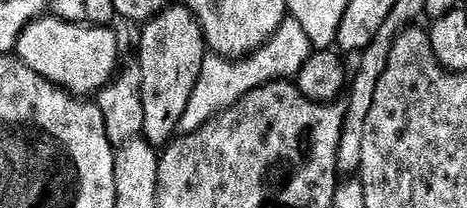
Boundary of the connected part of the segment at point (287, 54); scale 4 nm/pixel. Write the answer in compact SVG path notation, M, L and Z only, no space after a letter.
M286 16L284 23L269 37L269 41L261 45L254 53L243 58L228 58L214 53L206 54L199 82L196 83L191 99L188 100L187 108L180 119L179 131L182 134L194 133L210 118L229 109L243 95L249 94L251 90L255 90L267 82L296 78L302 63L312 52L310 39L303 31L303 27L299 26L298 20Z

